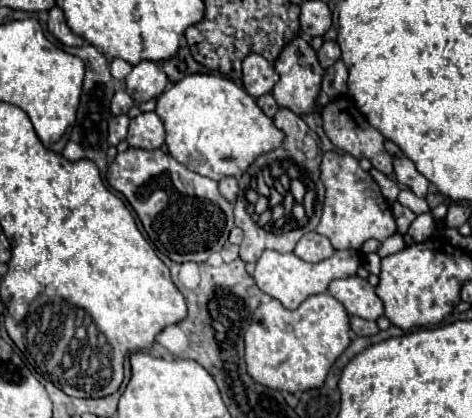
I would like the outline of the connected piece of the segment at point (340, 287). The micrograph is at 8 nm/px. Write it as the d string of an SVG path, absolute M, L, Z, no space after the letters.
M345 277L345 279L335 279L329 283L329 295L333 295L343 307L347 309L349 315L357 315L369 321L375 321L377 317L383 315L383 303L377 297L375 289L369 285L367 279L363 277Z

